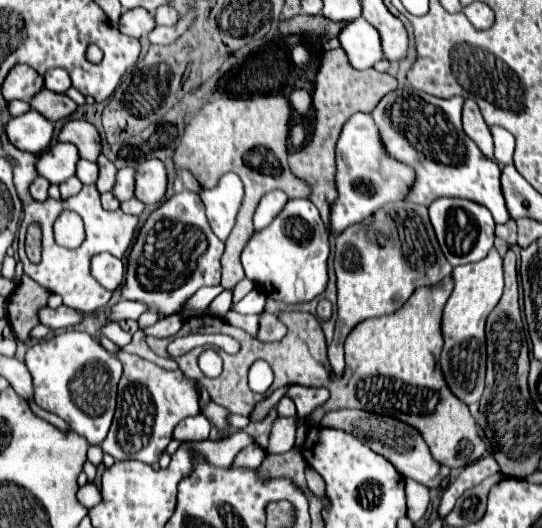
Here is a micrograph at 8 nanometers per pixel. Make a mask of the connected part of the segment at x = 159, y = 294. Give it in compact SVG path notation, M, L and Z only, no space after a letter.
M184 189L178 195L172 195L166 199L158 209L154 209L146 223L140 227L134 245L128 253L128 269L126 269L126 281L120 287L120 295L128 301L140 301L148 309L154 309L162 313L164 317L181 315L184 319L208 314L208 310L188 312L184 309L186 301L204 285L220 285L220 257L224 253L224 243L212 233L202 199Z

